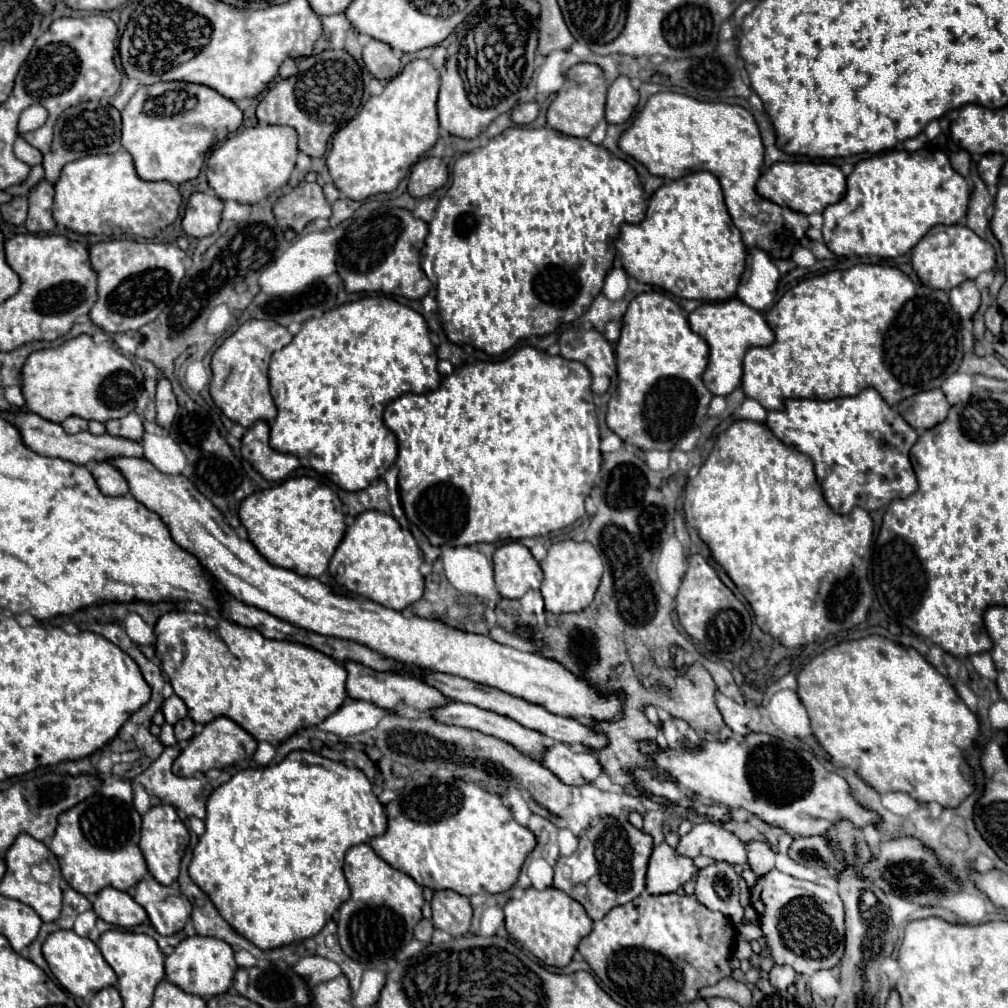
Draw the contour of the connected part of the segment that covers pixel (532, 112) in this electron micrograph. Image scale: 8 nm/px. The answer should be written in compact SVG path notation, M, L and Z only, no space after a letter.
M529 101L529 103L521 103L513 109L511 113L511 119L517 123L517 125L529 125L537 119L539 115L539 103L537 101Z

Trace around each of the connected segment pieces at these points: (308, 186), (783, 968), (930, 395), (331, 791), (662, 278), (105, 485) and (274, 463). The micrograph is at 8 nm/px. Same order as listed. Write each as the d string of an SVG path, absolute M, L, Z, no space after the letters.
M301 181L287 195L281 195L273 205L273 215L277 225L287 231L293 229L301 233L307 223L325 217L331 217L331 205L323 195L323 189L317 183Z
M775 965L771 969L771 973L769 973L769 981L777 989L787 989L789 985L795 983L795 977L797 977L797 973L791 967L787 967L787 965Z
M931 389L923 393L915 393L913 397L903 399L897 405L899 415L913 427L913 429L931 429L947 417L949 401L941 389Z
M291 751L283 761L275 763L275 765L267 765L267 767L255 767L255 769L245 769L239 771L237 775L233 775L227 783L223 783L221 787L217 787L209 801L207 801L207 817L205 817L205 833L201 835L195 851L193 851L193 859L189 865L189 875L191 879L211 897L211 901L215 903L215 907L219 909L221 917L243 937L247 937L251 943L255 943L259 949L275 949L281 945L289 945L297 939L307 939L317 935L323 925L333 917L333 913L337 911L337 907L347 901L349 893L349 885L345 881L343 875L343 857L345 853L359 843L367 843L371 837L383 835L387 829L387 815L383 805L379 803L379 799L375 797L375 793L371 791L371 783L367 779L367 775L361 769L355 767L347 767L345 763L339 761L331 761L323 755L311 753L311 751Z
M709 171L689 173L659 187L649 199L647 217L637 225L621 227L615 249L629 277L697 301L731 299L747 257L741 233L727 213L719 179Z
M89 463L87 467L89 467L91 475L95 477L97 487L103 495L121 497L129 491L129 485L127 485L125 477L115 467L111 467L107 463Z
M257 421L247 429L241 439L241 455L267 481L283 481L299 467L299 457L277 453L269 447L269 425L265 421Z

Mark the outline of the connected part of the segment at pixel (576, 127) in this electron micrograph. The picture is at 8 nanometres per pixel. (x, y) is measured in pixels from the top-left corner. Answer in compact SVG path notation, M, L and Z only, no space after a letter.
M579 63L567 71L565 85L557 93L555 101L551 103L547 111L547 125L555 131L561 131L565 135L573 137L589 137L591 131L599 121L605 119L605 95L607 95L607 79L603 71L597 65L591 63Z

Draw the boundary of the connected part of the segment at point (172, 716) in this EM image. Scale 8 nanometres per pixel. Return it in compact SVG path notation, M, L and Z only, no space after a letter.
M171 695L169 699L165 699L161 711L163 711L165 721L167 721L169 725L175 725L177 721L181 721L181 719L187 717L187 707L185 707L185 703L183 703L177 695Z

